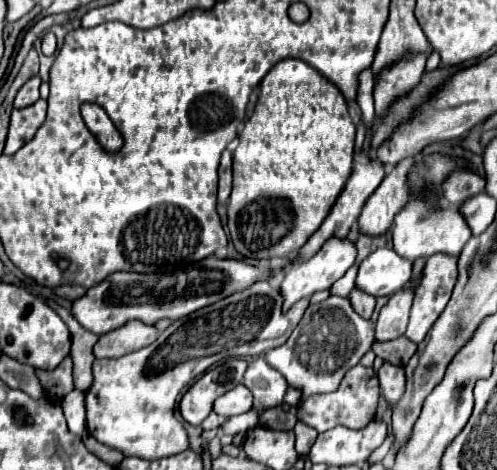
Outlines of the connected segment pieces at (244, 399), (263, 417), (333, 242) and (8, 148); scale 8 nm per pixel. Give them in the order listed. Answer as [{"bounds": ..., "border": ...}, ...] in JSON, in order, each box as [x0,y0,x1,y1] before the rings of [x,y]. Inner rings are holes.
[{"bounds":[213,385,253,419],"border":[[[237,385],[235,389],[227,391],[225,395],[221,395],[219,399],[215,399],[213,411],[217,415],[223,415],[225,419],[233,417],[233,415],[241,415],[247,413],[253,407],[253,395],[247,391],[247,387]]]},{"bounds":[257,405,297,431],"border":[[[281,405],[269,411],[261,411],[257,419],[257,427],[267,427],[275,431],[293,431],[297,423],[297,407]]]},{"bounds":[281,239,357,311],"border":[[[329,239],[309,261],[297,263],[293,267],[293,271],[287,271],[283,283],[281,283],[281,295],[283,295],[283,311],[289,311],[289,307],[303,299],[303,297],[311,297],[317,291],[329,289],[337,279],[341,279],[345,275],[345,271],[353,265],[357,257],[357,249],[353,243],[349,243],[349,239]]]},{"bounds":[5,99,47,155],"border":[[[39,99],[31,107],[13,109],[11,125],[9,125],[9,135],[7,135],[7,143],[5,143],[5,155],[13,155],[29,139],[35,137],[37,129],[45,121],[45,111],[47,111],[47,101],[43,101],[43,99]]]}]

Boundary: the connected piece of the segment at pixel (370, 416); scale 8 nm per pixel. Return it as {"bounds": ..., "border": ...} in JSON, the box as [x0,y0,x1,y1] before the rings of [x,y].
{"bounds":[299,365,379,433],"border":[[[357,365],[353,367],[353,371],[349,371],[349,375],[345,375],[337,391],[329,395],[313,395],[305,399],[299,405],[299,419],[309,423],[319,433],[329,431],[337,425],[345,425],[349,429],[365,429],[375,419],[377,405],[379,405],[379,379],[373,369]]]}

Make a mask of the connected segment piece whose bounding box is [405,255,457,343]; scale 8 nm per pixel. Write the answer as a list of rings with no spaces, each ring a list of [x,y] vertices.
[[[433,255],[433,259],[427,259],[419,287],[415,291],[411,319],[405,333],[413,343],[423,341],[433,327],[435,317],[443,313],[455,287],[455,279],[457,259],[445,259],[445,255]]]

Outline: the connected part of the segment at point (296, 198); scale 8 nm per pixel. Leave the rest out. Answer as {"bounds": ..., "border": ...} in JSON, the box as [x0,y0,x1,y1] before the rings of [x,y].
{"bounds":[227,59,355,259],"border":[[[297,59],[279,61],[263,77],[257,107],[255,107],[251,119],[245,123],[245,129],[239,133],[239,145],[237,145],[235,153],[233,153],[233,191],[231,191],[229,209],[227,209],[227,217],[229,217],[227,227],[229,227],[229,235],[231,235],[231,241],[233,241],[235,249],[241,255],[249,257],[249,259],[273,259],[273,257],[289,257],[289,255],[297,253],[305,245],[305,241],[319,229],[323,219],[329,215],[335,199],[343,191],[343,187],[345,187],[345,183],[347,183],[347,179],[349,179],[349,175],[353,171],[353,149],[355,149],[355,125],[353,125],[351,117],[349,117],[347,101],[341,95],[341,91],[305,61],[297,61]]]}

